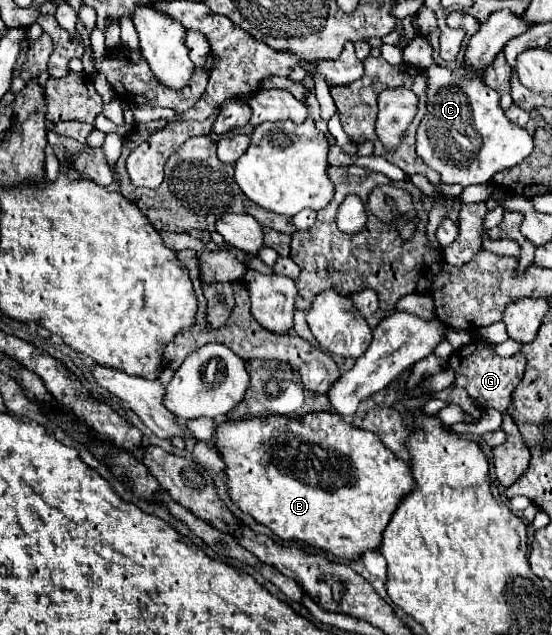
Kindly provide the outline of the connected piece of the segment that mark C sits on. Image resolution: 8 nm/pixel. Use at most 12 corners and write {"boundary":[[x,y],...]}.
{"boundary":[[426,69],[416,153],[446,185],[480,185],[532,151],[500,97]]}

